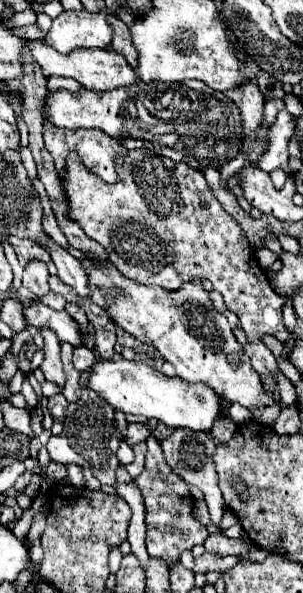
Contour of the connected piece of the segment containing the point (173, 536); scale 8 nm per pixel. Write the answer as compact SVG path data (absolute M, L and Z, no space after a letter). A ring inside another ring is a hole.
M149 437L147 443L147 457L145 457L145 469L137 477L137 483L141 487L145 509L147 509L147 551L151 557L163 559L167 565L173 565L179 561L183 551L191 551L195 545L205 543L207 539L207 527L201 525L193 515L193 495L189 491L189 485L177 477L165 463L161 445Z

